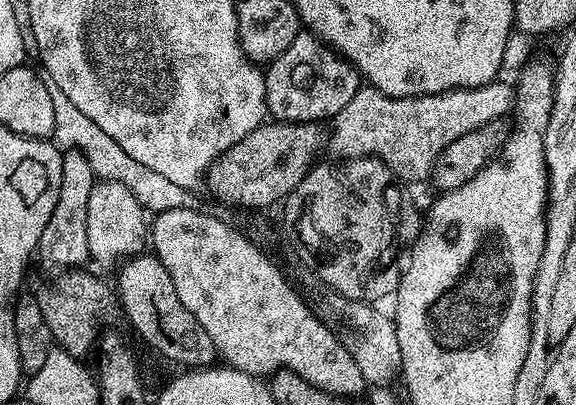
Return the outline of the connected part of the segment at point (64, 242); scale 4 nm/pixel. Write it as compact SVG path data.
M64 150L62 154L62 188L58 188L58 204L50 212L50 220L42 232L38 247L38 262L52 276L59 276L66 270L83 267L89 261L86 244L86 208L90 204L90 192L97 184L96 174L90 168L90 160L80 150Z

